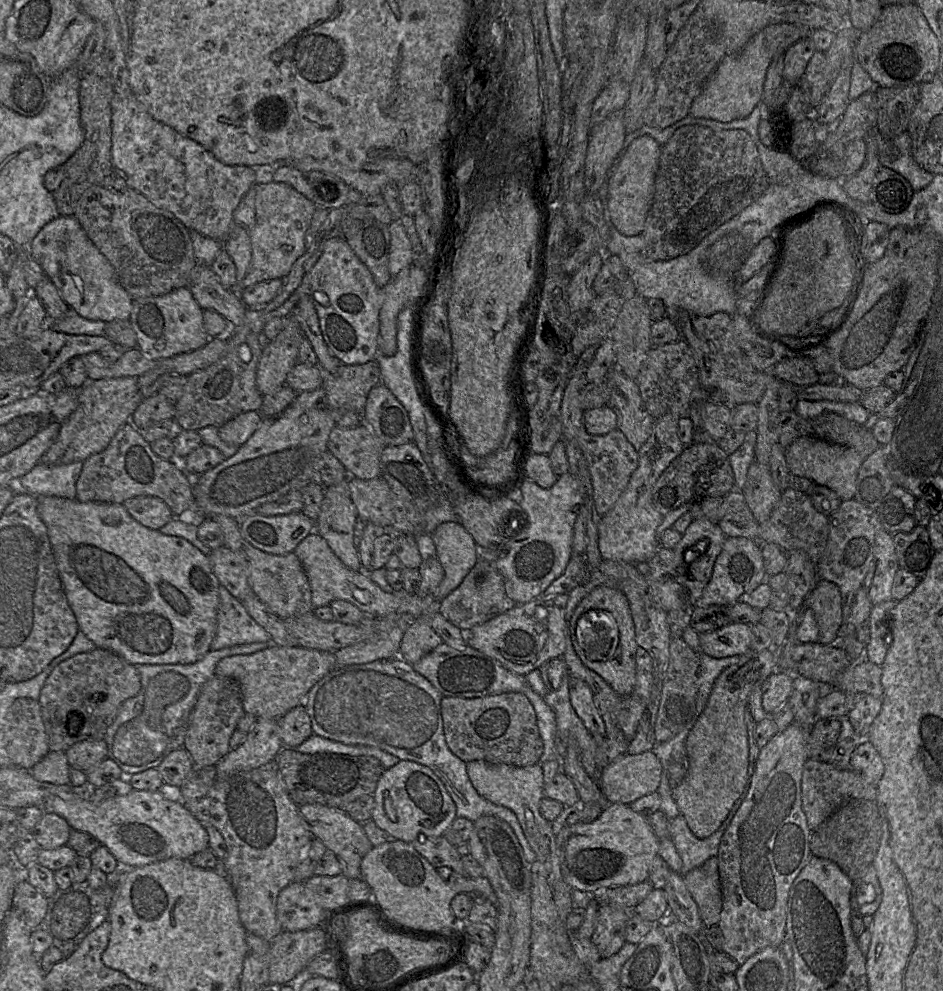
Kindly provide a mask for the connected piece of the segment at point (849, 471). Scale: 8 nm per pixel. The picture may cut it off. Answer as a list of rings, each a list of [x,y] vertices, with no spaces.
[[[808,435],[799,437],[792,442],[785,451],[785,457],[788,468],[794,476],[807,478],[816,485],[828,487],[842,501],[854,498],[858,472],[865,460],[855,449]]]

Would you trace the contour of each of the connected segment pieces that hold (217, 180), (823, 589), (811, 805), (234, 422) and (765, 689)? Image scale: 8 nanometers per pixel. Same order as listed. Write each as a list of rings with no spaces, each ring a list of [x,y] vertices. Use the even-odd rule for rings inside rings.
[[[114,94],[111,101],[111,166],[115,177],[122,179],[155,206],[171,212],[189,230],[218,240],[223,245],[230,231],[234,211],[256,182],[256,169],[223,164],[196,141],[155,120],[134,94]]]
[[[819,580],[804,603],[813,611],[819,628],[819,643],[830,644],[843,623],[842,596],[832,582]]]
[[[808,759],[801,779],[802,808],[811,831],[819,827],[829,816],[846,802],[853,799],[876,800],[876,785],[868,783],[852,769],[839,769],[829,762]]]
[[[248,411],[218,427],[218,434],[227,444],[242,446],[258,429],[263,417],[258,411]]]
[[[775,671],[764,680],[761,684],[761,702],[767,716],[788,702],[792,688],[793,675],[785,671]]]

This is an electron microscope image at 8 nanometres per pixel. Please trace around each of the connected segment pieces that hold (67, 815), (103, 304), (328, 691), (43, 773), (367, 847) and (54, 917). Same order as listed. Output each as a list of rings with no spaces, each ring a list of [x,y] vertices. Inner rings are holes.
[[[89,786],[73,789],[73,792],[57,793],[43,800],[41,809],[64,818],[73,830],[89,833],[104,845],[119,862],[122,869],[136,868],[169,858],[190,859],[209,847],[209,836],[204,827],[184,806],[173,802],[157,791],[132,789],[126,795],[117,795],[102,803],[94,804],[89,799]]]
[[[60,215],[44,225],[29,244],[28,254],[39,263],[46,277],[56,286],[67,306],[81,317],[107,323],[114,320],[129,320],[133,309],[133,300],[120,285],[111,263],[93,244],[74,216]]]
[[[401,657],[377,660],[366,664],[352,664],[335,667],[308,692],[303,701],[311,720],[313,734],[346,745],[372,746],[392,754],[400,760],[414,761],[430,768],[442,781],[456,806],[456,817],[474,822],[481,816],[496,816],[506,821],[514,831],[526,861],[531,865],[536,854],[526,840],[516,815],[504,806],[493,804],[478,794],[466,770],[466,763],[455,756],[448,748],[441,716],[441,699],[444,697],[424,676],[414,670],[412,664]]]
[[[49,752],[32,769],[39,782],[66,786],[70,784],[70,765],[65,752]]]
[[[320,804],[301,805],[299,813],[305,820],[313,837],[319,839],[328,850],[332,851],[342,861],[342,874],[349,879],[362,878],[360,871],[361,861],[373,848],[363,830],[363,824],[350,818],[346,812]]]
[[[85,882],[81,884],[73,883],[71,888],[59,892],[57,896],[48,898],[48,912],[46,914],[46,924],[44,927],[51,933],[55,940],[74,941],[74,944],[78,944],[78,941],[86,934],[86,929],[92,926],[92,906],[88,895],[84,892]]]

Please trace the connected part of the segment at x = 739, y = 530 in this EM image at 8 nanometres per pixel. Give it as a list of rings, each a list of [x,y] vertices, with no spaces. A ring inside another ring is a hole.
[[[732,490],[723,497],[717,511],[717,524],[726,537],[758,540],[760,523],[749,509],[741,490]]]

